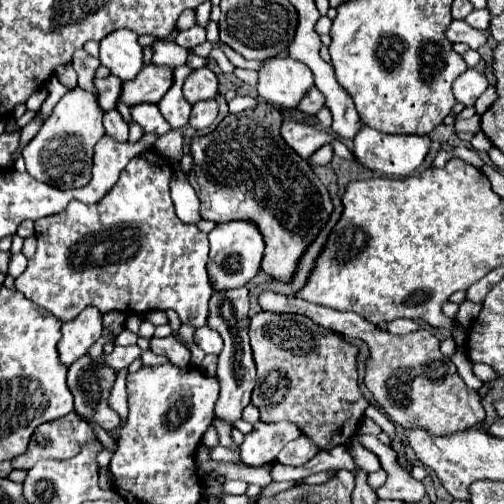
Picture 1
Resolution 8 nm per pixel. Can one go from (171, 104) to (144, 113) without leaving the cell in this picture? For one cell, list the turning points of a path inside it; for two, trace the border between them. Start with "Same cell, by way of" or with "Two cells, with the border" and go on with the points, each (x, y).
Two cells, with the border (157, 104), (159, 110), (162, 111), (162, 115), (166, 118), (166, 121), (169, 123), (169, 126), (172, 129)

